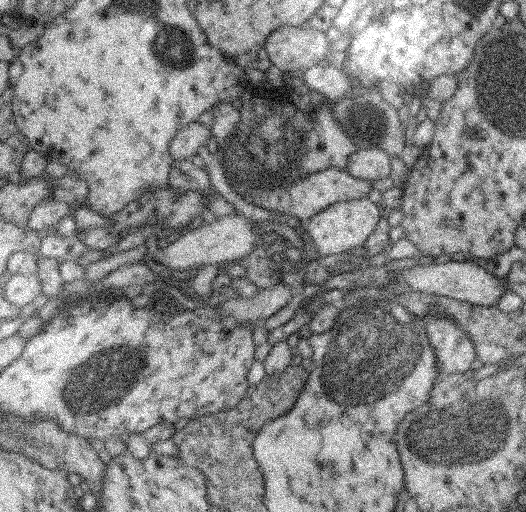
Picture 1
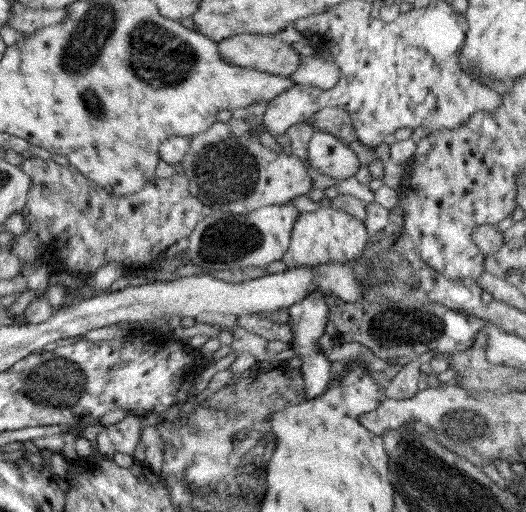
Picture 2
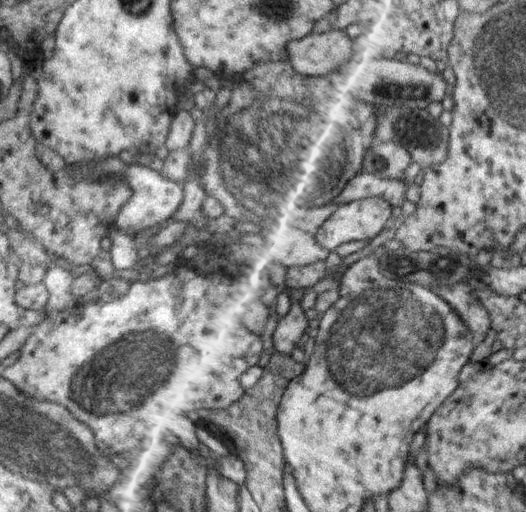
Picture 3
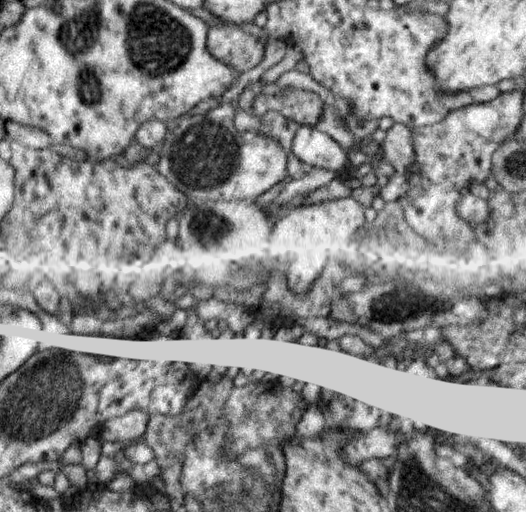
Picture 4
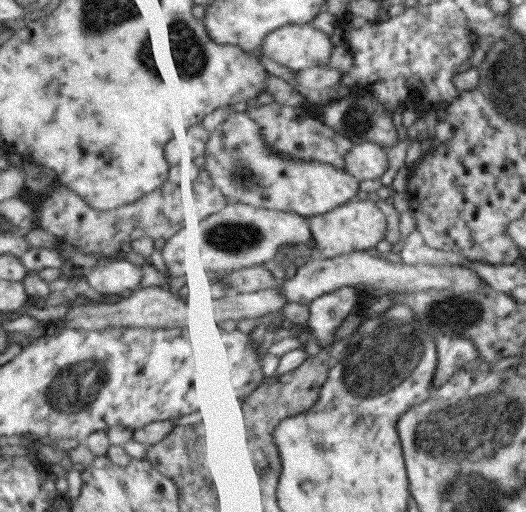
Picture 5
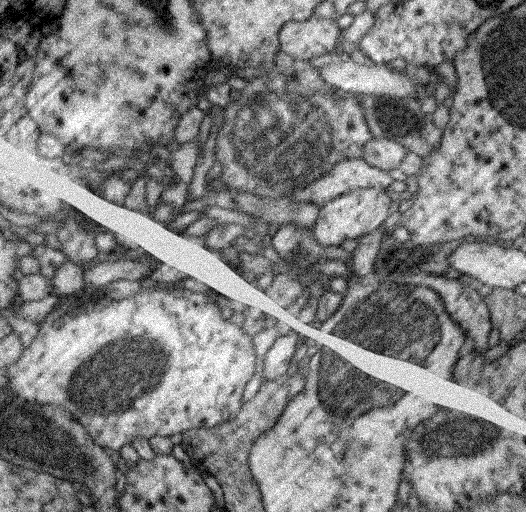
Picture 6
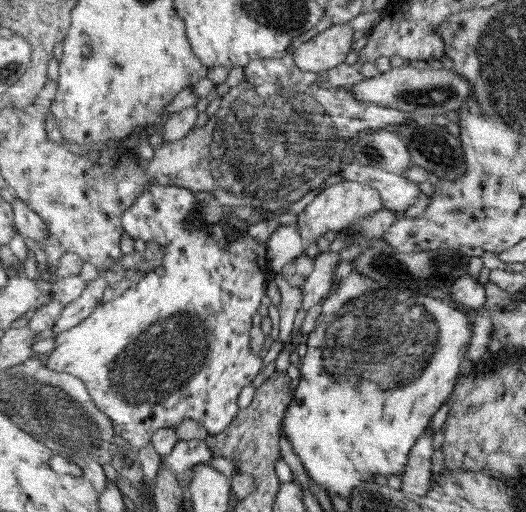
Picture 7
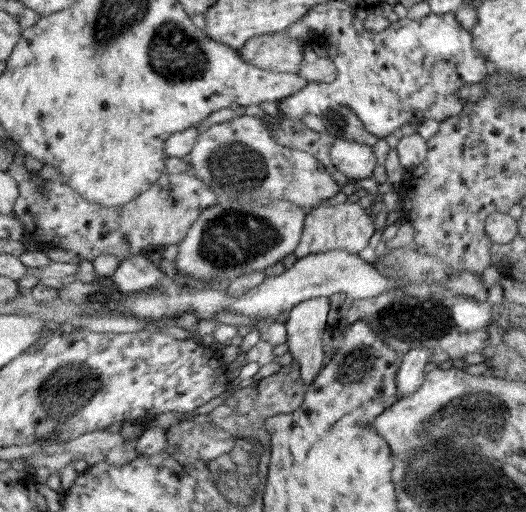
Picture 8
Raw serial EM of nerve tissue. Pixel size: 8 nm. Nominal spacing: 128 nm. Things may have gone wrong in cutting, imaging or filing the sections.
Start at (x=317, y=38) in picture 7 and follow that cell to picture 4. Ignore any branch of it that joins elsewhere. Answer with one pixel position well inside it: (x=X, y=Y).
(x=242, y=50)

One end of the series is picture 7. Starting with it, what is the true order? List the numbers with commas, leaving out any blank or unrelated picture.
7, 3, 6, 1, 5, 8, 2, 4

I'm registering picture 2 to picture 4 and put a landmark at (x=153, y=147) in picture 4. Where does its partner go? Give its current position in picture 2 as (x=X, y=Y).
(x=167, y=164)

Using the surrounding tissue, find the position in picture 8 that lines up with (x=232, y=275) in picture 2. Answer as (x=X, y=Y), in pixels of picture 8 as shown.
(x=236, y=278)

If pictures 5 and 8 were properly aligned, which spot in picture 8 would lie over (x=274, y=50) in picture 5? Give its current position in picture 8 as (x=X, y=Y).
(x=269, y=53)

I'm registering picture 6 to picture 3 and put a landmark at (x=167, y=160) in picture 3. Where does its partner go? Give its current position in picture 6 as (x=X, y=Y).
(x=172, y=145)

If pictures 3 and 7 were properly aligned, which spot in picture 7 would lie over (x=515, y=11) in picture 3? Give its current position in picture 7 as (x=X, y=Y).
(x=513, y=11)

